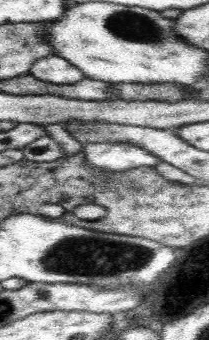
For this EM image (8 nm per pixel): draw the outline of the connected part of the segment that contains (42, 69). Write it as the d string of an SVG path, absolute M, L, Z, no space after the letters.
M58 54L38 59L32 65L30 73L40 81L55 83L56 85L72 85L85 78L84 73L78 67Z

